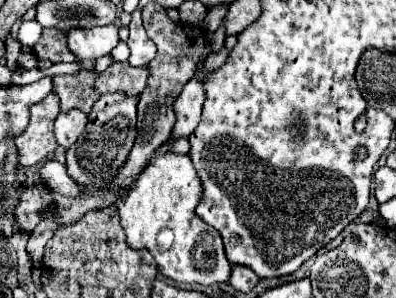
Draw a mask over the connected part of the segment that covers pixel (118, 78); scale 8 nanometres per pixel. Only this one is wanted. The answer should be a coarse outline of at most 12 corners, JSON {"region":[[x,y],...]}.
{"region":[[114,61],[104,73],[56,75],[62,111],[88,113],[106,93],[138,97],[146,67]]}

